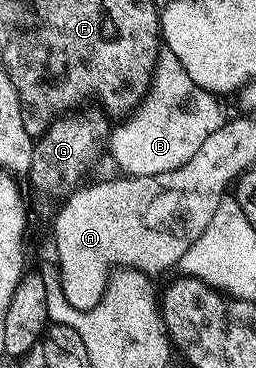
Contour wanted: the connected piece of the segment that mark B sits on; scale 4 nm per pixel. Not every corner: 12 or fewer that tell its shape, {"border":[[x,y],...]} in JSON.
{"border":[[168,50],[107,148],[126,177],[183,166],[223,123]]}

